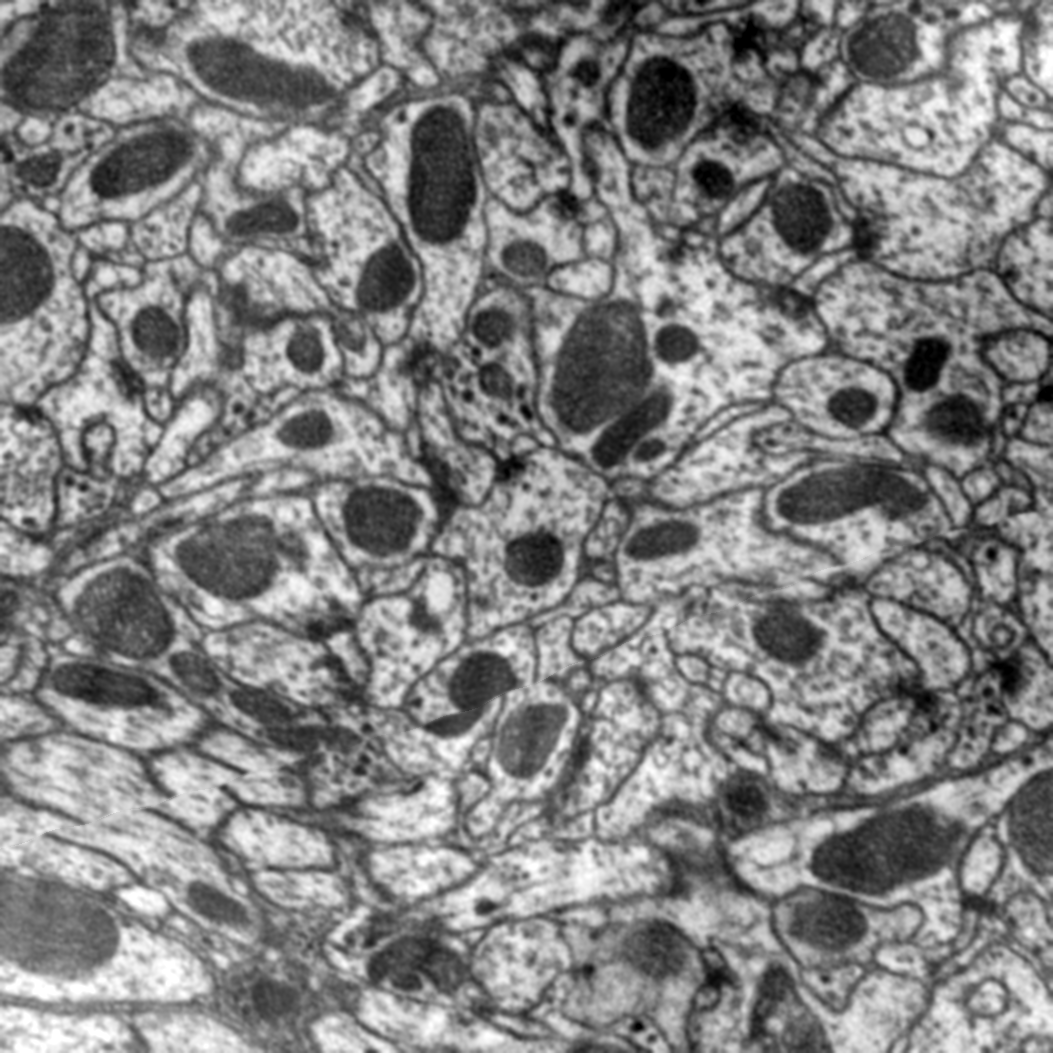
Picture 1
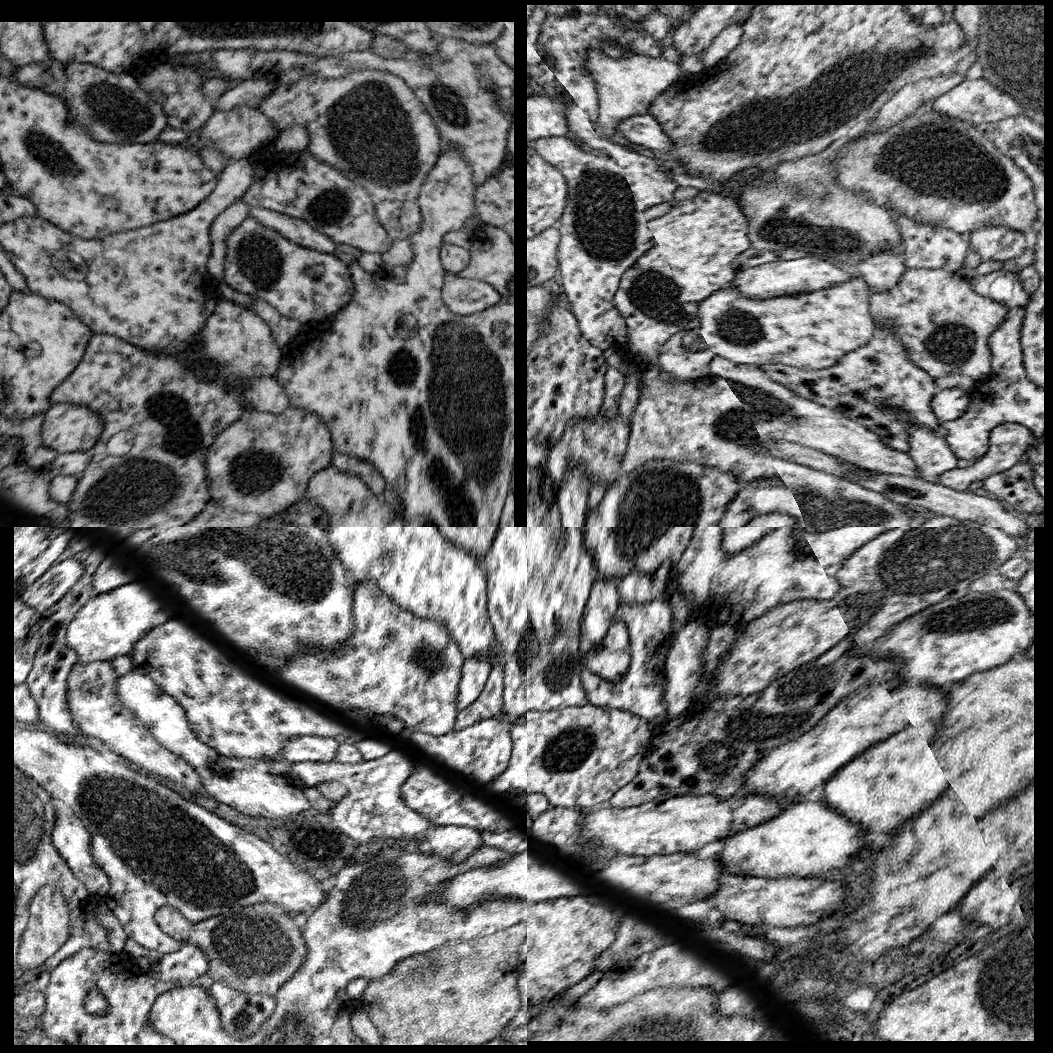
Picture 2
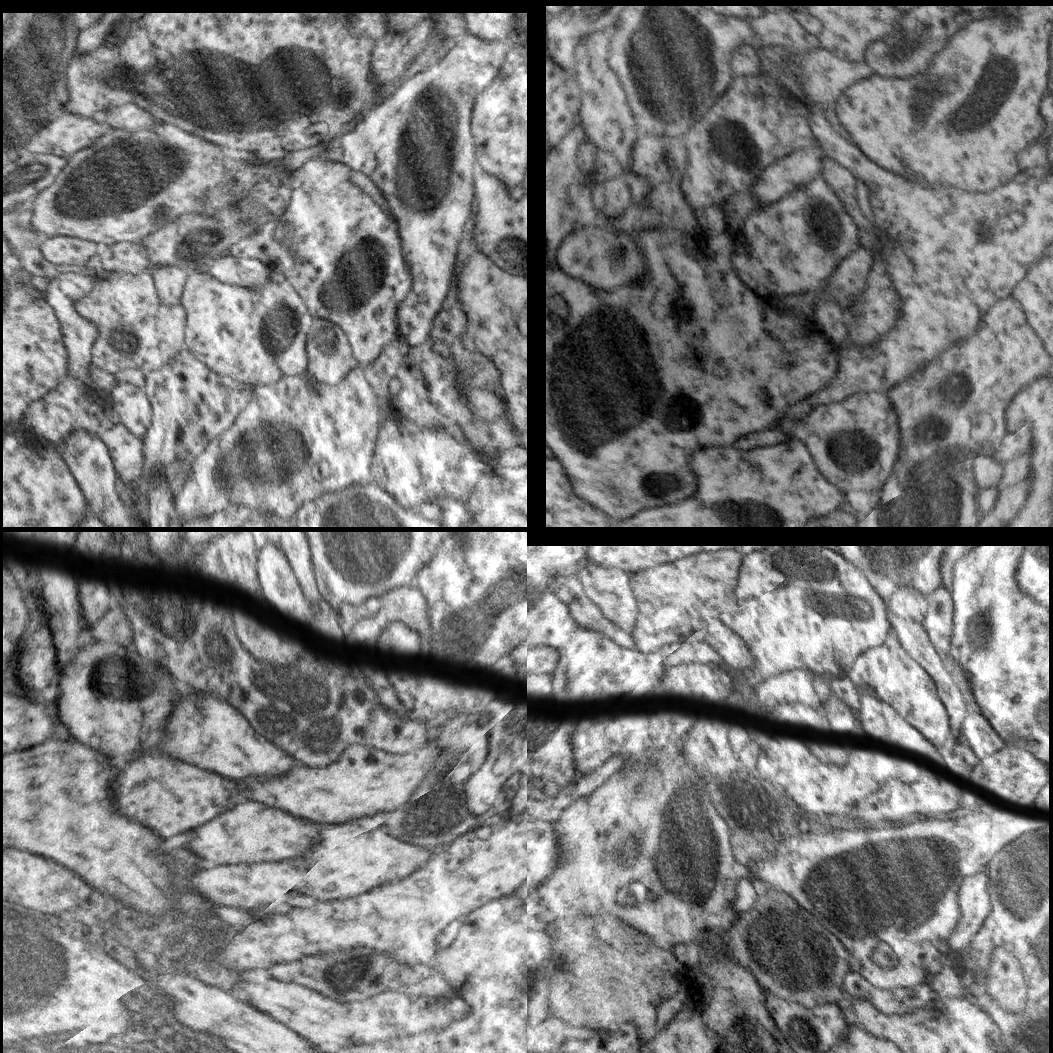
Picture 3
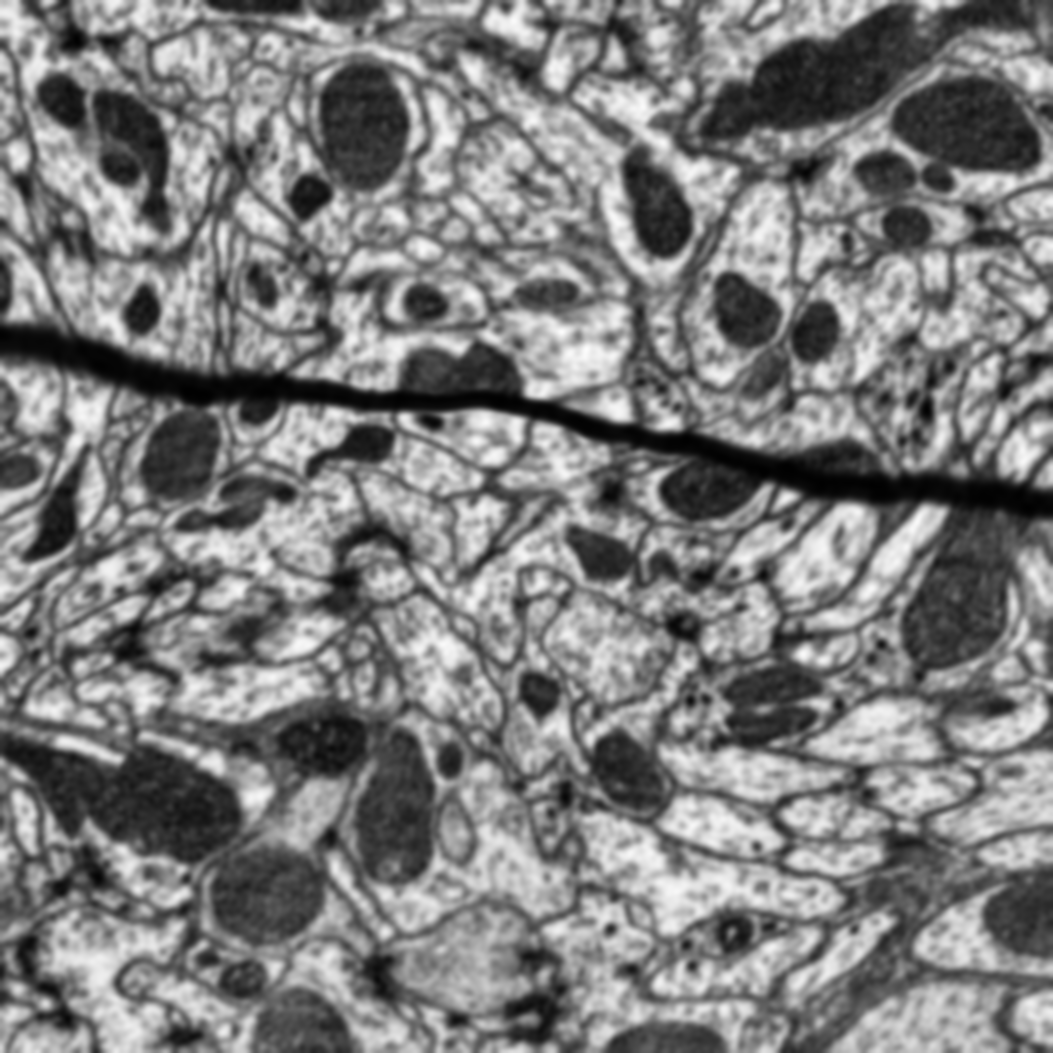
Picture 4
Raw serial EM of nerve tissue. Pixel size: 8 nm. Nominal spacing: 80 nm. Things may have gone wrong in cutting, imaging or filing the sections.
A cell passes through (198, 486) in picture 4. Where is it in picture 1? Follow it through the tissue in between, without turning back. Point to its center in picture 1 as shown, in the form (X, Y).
(926, 333)

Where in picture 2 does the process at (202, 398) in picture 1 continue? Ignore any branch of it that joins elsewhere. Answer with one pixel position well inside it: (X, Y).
(931, 454)

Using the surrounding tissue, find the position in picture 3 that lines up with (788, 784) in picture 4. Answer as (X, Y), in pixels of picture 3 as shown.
(280, 798)

